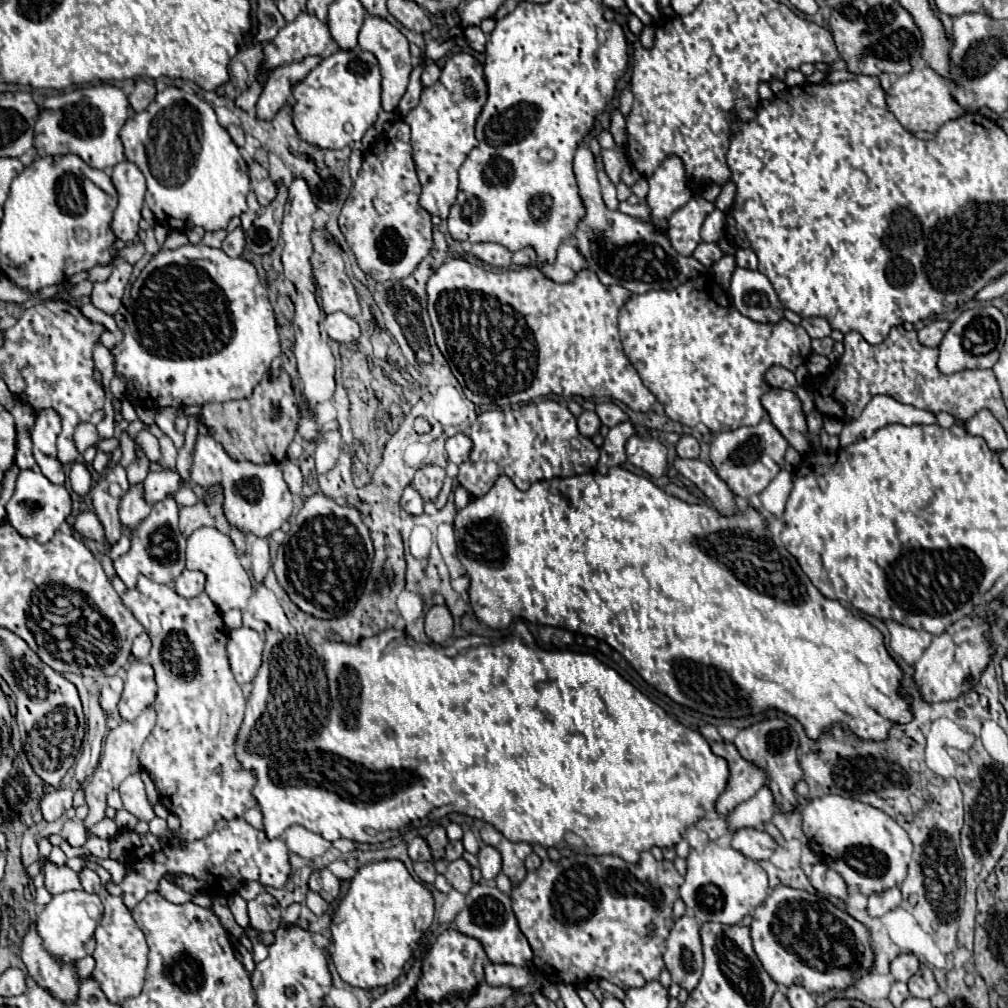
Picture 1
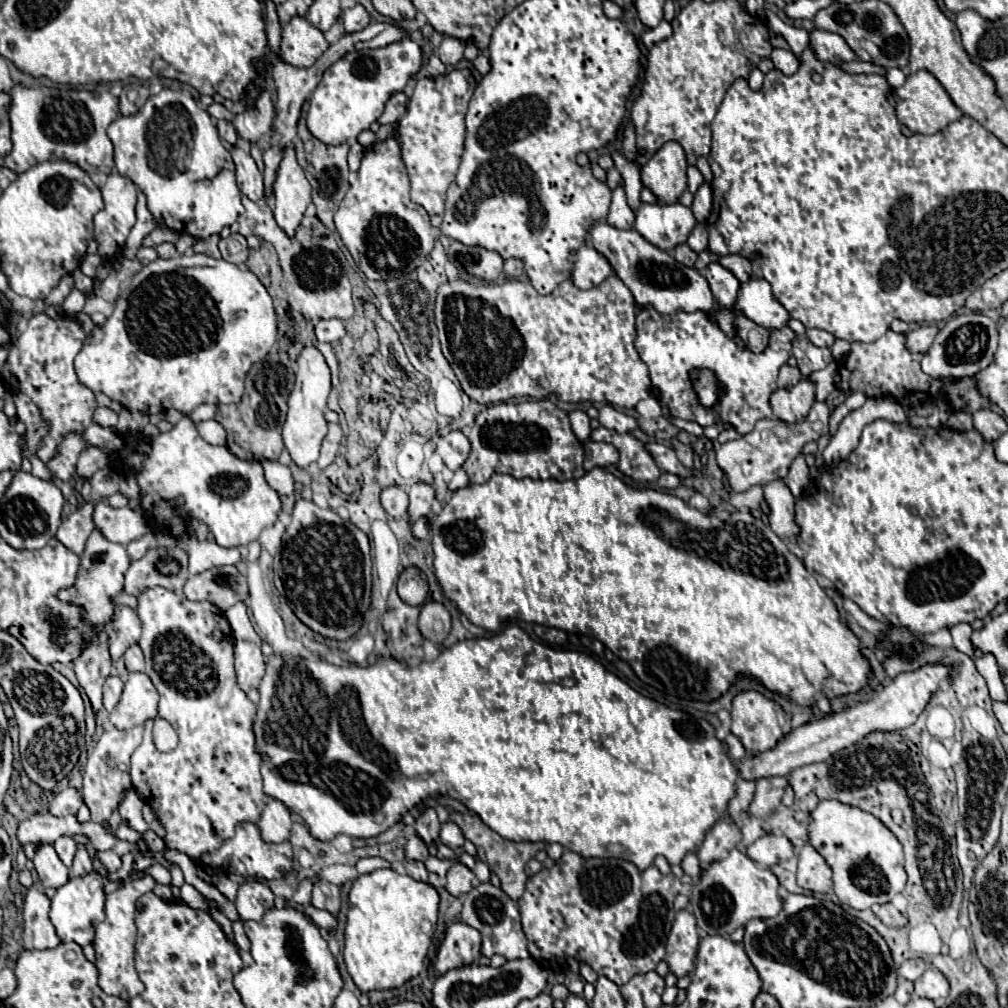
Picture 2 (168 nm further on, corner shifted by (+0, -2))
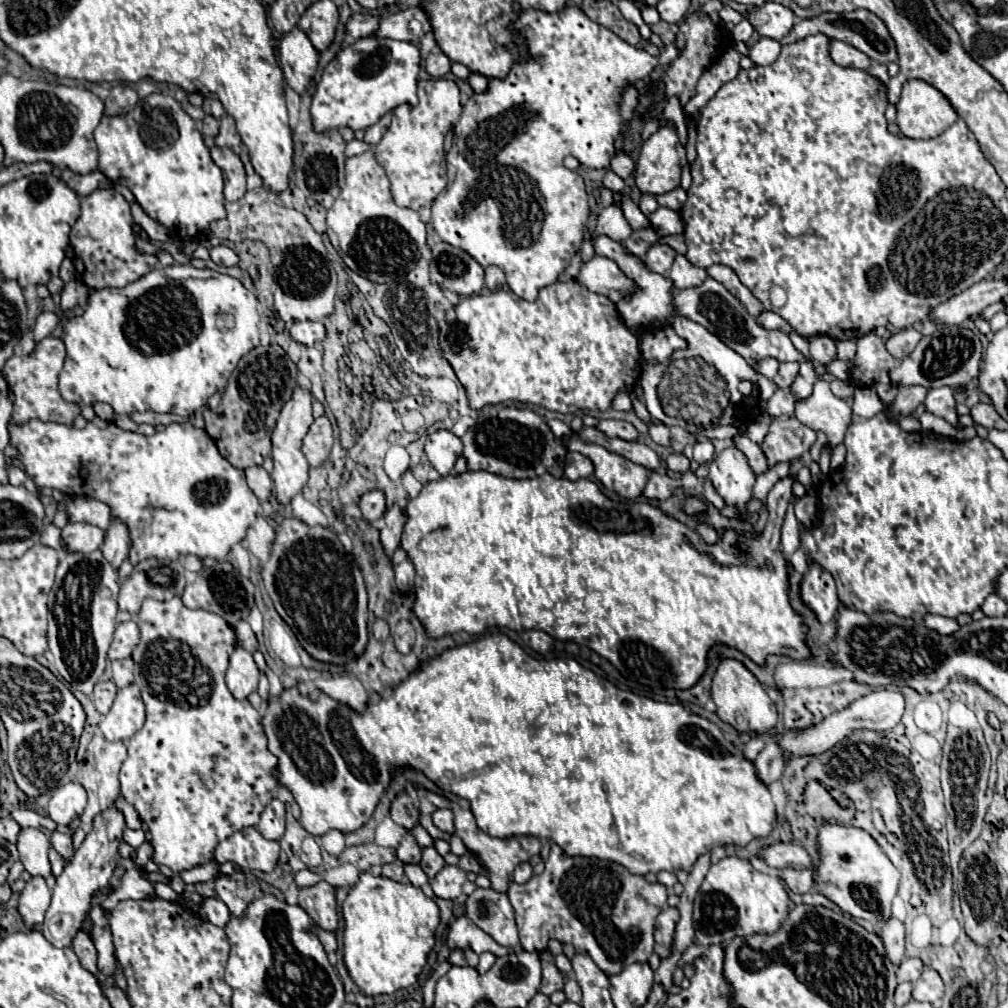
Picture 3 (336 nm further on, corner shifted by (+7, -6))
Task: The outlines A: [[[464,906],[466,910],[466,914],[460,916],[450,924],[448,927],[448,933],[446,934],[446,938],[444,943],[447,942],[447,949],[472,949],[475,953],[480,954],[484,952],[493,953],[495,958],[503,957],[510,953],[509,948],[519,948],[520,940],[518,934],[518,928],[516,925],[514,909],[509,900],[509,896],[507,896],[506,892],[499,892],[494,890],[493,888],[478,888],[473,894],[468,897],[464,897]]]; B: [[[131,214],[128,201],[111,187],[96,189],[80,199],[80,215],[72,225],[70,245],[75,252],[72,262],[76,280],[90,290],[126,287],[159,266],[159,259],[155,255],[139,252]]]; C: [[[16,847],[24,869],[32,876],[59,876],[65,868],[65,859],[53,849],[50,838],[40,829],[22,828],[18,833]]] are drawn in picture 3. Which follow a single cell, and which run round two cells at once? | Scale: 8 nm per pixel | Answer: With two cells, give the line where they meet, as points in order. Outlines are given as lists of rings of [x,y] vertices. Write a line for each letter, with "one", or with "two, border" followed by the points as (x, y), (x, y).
A: two, border (466, 913), (477, 926), (496, 942), (508, 948)
B: one
C: two, border (51, 845), (48, 849), (47, 857), (52, 874)

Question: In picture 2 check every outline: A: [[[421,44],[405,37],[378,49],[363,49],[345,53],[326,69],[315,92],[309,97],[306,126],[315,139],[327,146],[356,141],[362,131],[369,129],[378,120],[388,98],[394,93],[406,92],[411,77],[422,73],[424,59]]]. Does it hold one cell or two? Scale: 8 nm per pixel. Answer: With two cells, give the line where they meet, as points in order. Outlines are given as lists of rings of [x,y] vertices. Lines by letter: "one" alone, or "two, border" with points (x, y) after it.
A: one

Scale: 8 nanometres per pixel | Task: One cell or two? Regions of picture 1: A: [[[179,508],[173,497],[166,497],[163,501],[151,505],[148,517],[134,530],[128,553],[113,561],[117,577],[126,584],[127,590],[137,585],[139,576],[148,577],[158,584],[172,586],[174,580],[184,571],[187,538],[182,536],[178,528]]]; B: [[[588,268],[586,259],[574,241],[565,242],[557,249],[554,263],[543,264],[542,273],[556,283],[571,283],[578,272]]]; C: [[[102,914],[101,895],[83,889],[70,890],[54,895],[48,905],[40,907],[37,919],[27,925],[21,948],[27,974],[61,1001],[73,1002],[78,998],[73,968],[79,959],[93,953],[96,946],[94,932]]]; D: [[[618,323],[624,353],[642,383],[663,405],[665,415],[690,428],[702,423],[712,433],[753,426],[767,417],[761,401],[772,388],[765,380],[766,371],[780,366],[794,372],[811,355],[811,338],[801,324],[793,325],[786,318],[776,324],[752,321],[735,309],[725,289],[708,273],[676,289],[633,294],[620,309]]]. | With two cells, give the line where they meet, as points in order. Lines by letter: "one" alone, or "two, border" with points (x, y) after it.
A: one
B: one
C: two, border (34, 921), (45, 948), (64, 963), (70, 964), (73, 967)
D: one

